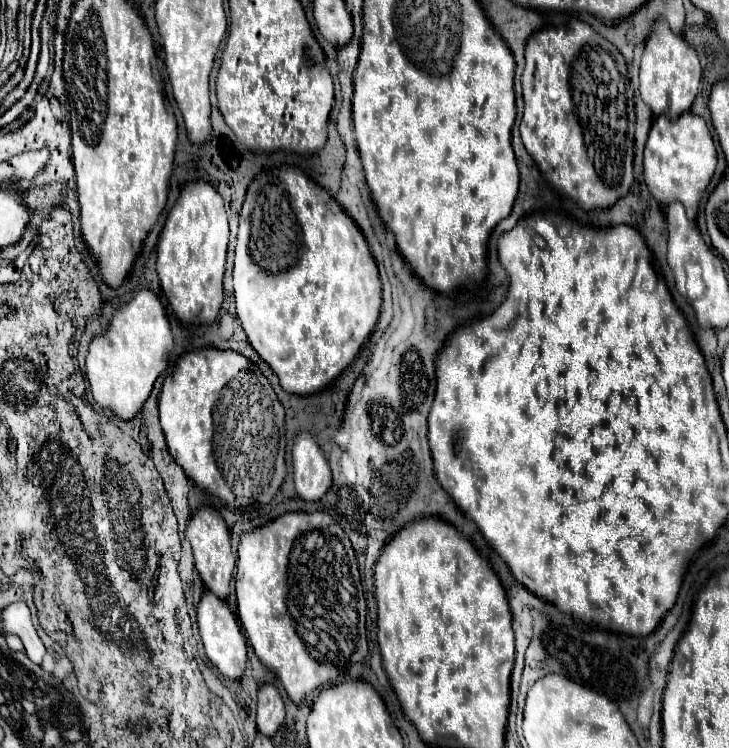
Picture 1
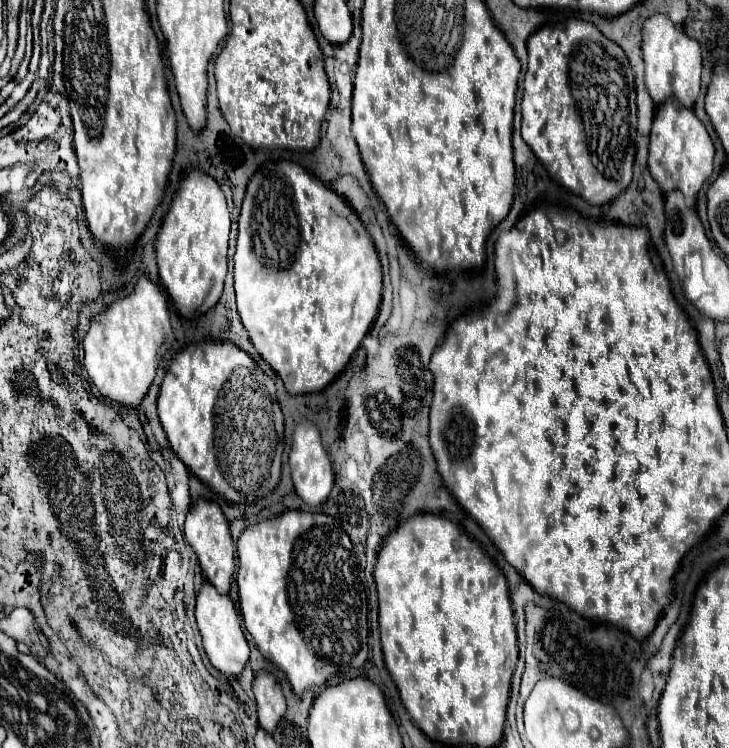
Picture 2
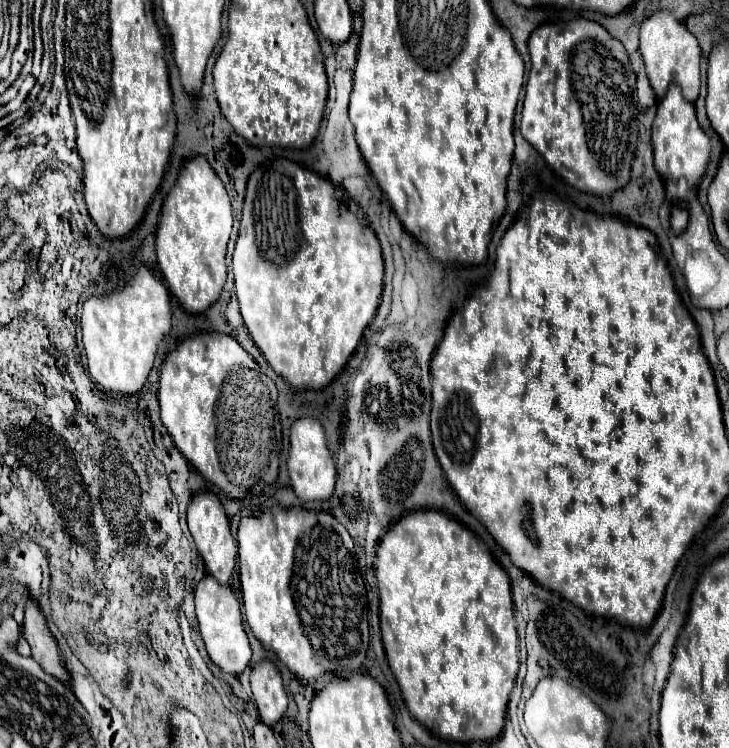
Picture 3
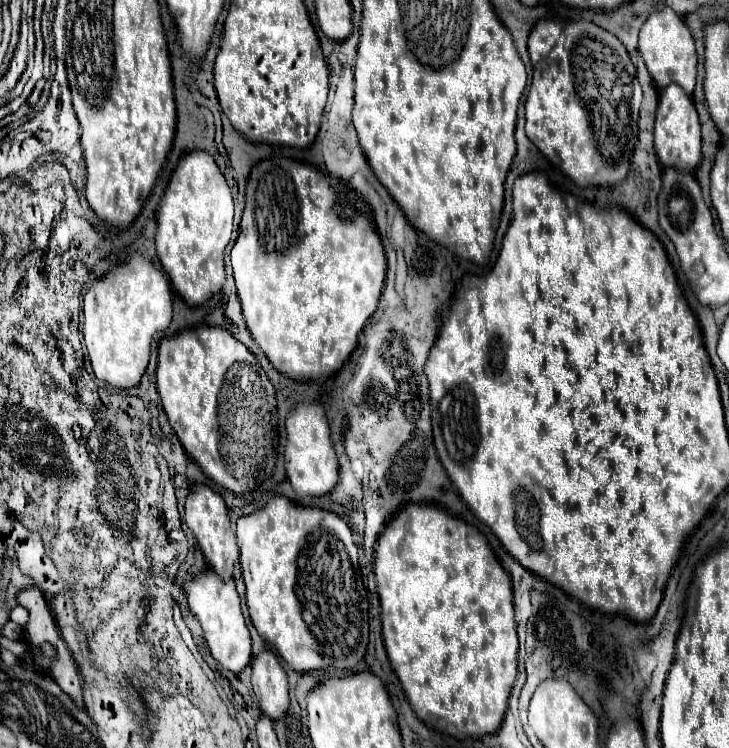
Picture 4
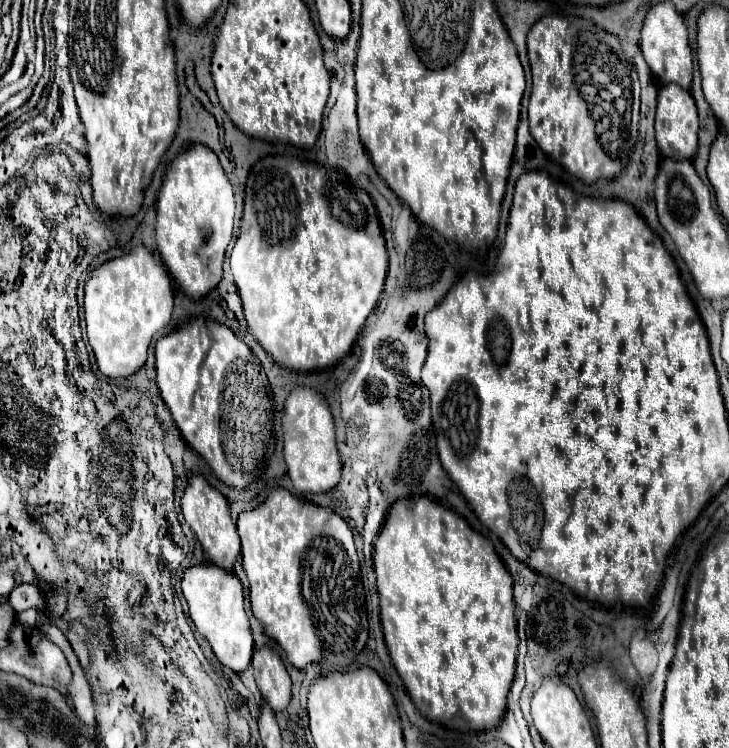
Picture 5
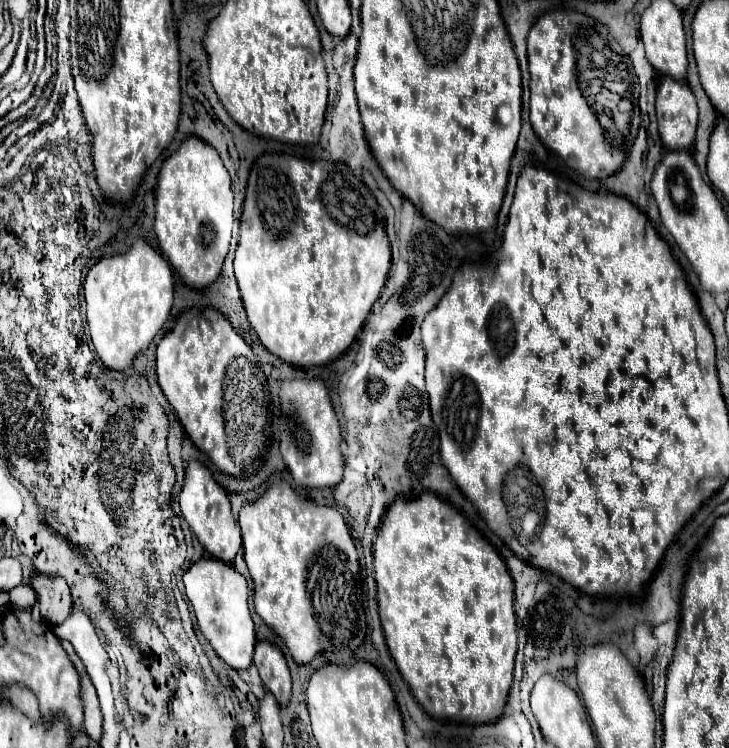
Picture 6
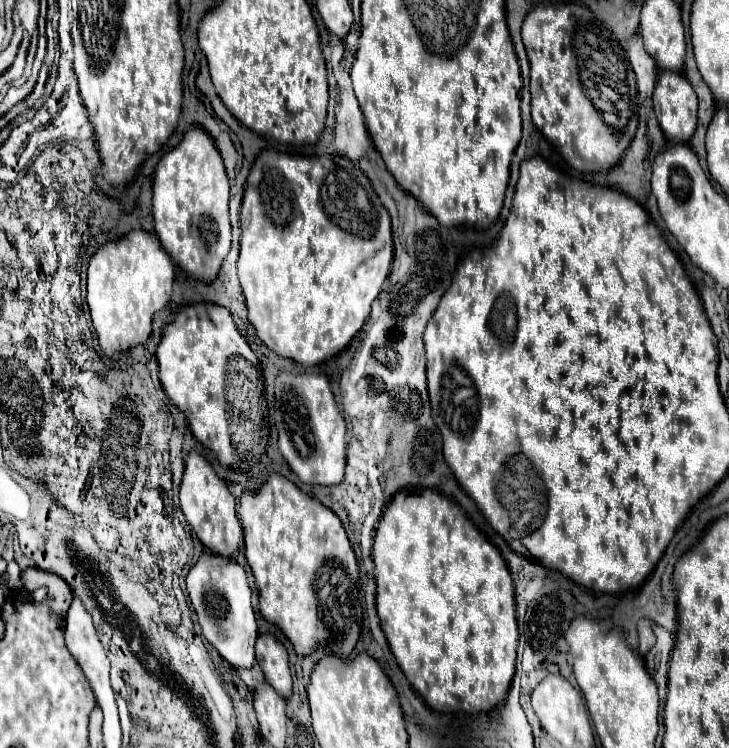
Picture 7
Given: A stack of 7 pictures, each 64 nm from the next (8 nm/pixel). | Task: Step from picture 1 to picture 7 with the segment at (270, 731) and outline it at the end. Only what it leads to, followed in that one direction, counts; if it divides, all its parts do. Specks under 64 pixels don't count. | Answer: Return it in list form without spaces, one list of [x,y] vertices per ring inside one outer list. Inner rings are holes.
[[[272,634],[258,636],[258,640],[256,640],[256,662],[262,668],[266,682],[282,698],[290,698],[292,676],[290,676],[290,668],[288,668],[288,652]]]

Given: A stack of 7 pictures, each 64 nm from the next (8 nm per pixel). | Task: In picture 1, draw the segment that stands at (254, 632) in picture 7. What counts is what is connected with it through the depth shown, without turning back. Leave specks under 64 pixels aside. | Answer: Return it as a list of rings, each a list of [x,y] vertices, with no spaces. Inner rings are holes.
[[[204,592],[202,600],[198,604],[198,630],[204,642],[206,656],[210,662],[232,680],[240,680],[246,670],[246,638],[236,622],[236,616],[230,612],[228,604],[224,600],[218,600],[212,592]]]

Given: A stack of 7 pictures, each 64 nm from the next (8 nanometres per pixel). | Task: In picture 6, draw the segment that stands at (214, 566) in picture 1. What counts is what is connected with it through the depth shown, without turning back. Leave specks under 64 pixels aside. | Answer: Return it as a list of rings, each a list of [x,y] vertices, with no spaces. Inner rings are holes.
[[[190,460],[186,466],[186,480],[184,480],[184,488],[180,492],[180,508],[182,508],[184,520],[188,522],[190,530],[196,534],[196,538],[200,540],[204,550],[212,558],[222,560],[226,564],[232,564],[234,556],[242,548],[240,528],[232,516],[228,494],[224,492],[222,486],[218,486],[214,482],[210,470],[196,460]]]

